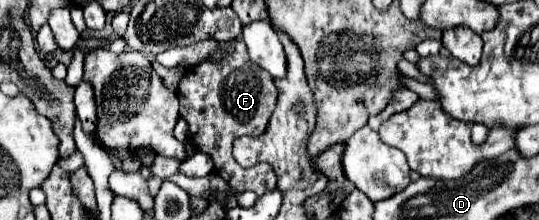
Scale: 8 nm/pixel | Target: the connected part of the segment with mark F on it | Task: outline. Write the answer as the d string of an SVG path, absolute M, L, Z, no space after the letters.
M240 40L222 42L226 44L226 58L220 64L200 62L190 66L180 80L178 98L180 98L180 116L188 122L190 142L196 144L200 152L206 152L214 158L216 172L240 194L244 190L252 190L258 196L276 188L274 172L268 164L258 164L252 168L242 168L232 158L232 142L234 138L248 134L260 136L266 130L266 124L274 112L278 90L274 86L274 78L254 66L246 54L246 46Z

